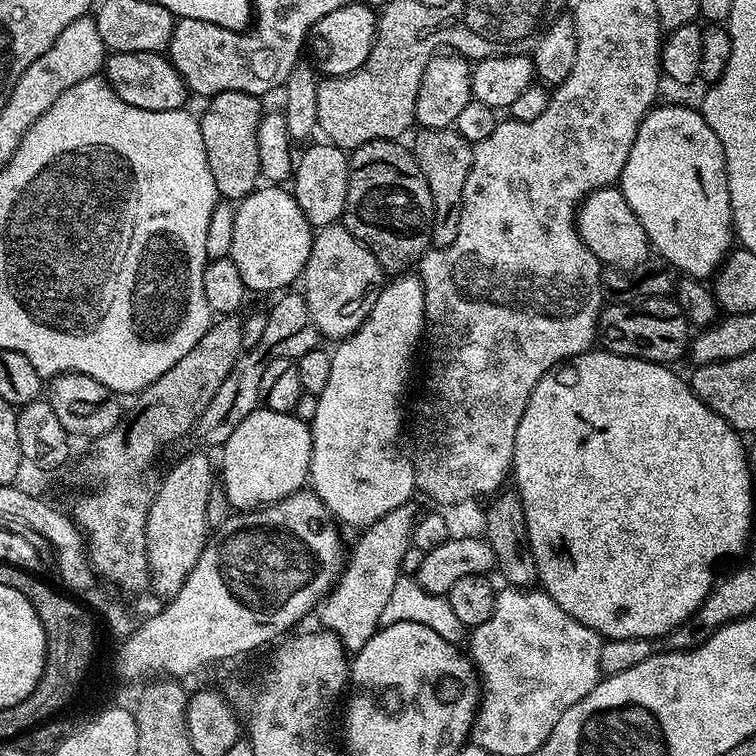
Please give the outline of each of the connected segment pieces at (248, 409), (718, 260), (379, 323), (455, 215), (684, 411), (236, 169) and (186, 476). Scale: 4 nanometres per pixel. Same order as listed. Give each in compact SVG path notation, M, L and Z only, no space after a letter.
M286 292L277 297L276 304L272 308L269 307L267 324L261 340L258 341L257 346L245 349L241 353L234 364L234 369L214 394L210 405L206 406L206 410L199 416L194 434L204 440L205 447L223 447L238 423L260 406L259 383L262 382L263 371L270 366L270 362L282 357L297 360L302 354L308 353L319 345L320 335L313 319L310 318L308 303L301 293L290 293Z
M662 104L649 108L644 121L638 126L638 134L634 138L634 146L630 146L618 187L630 210L634 210L634 218L642 222L642 230L646 230L649 245L655 251L657 248L660 251L657 253L677 273L708 278L723 264L734 244L728 171L724 165L722 142L718 142L718 134L710 130L703 111L696 109L695 112L680 104Z
M400 274L389 279L376 293L376 301L353 336L341 340L331 349L330 382L318 393L318 414L310 421L312 457L310 458L311 491L322 500L341 525L367 526L390 514L398 506L413 499L416 487L416 465L404 457L400 449L400 395L408 384L412 355L416 343L426 332L424 323L424 291L419 275Z
M425 128L416 140L414 155L420 172L426 178L432 195L432 244L437 248L450 246L458 238L458 222L462 218L462 194L472 165L473 145L451 128Z
M589 350L572 357L570 360L565 360L563 364L557 364L540 379L538 386L534 386L534 394L530 394L530 402L526 402L522 422L518 422L518 434L514 438L511 475L514 480L516 476L514 488L520 493L522 510L526 514L526 530L530 538L530 550L534 554L539 587L547 592L550 598L554 598L554 602L558 602L558 606L562 606L562 610L566 610L566 614L570 614L570 618L578 618L578 622L582 622L582 626L590 626L590 630L594 630L601 638L655 641L657 638L665 636L667 632L674 631L679 624L686 623L700 609L701 602L712 593L712 585L717 579L716 563L726 559L727 556L738 555L747 546L748 535L752 532L752 480L754 480L754 474L748 469L748 454L746 444L740 441L743 440L741 433L726 423L718 414L714 414L714 410L710 410L710 406L706 406L706 402L697 398L692 392L691 383L685 377L683 380L678 373L672 372L676 370L667 364L655 364L649 360L639 360L633 356L619 356L607 350L596 351Z
M223 92L207 101L208 109L199 117L206 162L214 174L214 186L225 201L239 202L256 191L261 183L258 162L258 126L262 115L261 97L245 92Z
M201 451L182 457L165 474L160 489L155 489L152 502L148 505L144 552L148 555L151 591L156 591L164 602L172 600L178 590L182 590L210 535L206 502L210 502L214 487L214 460L207 456L207 451Z

